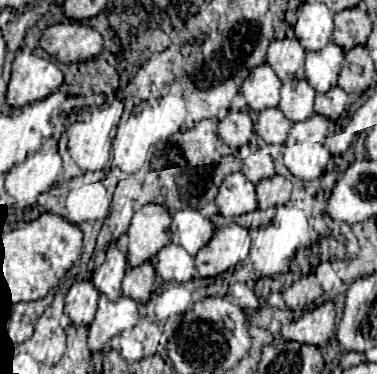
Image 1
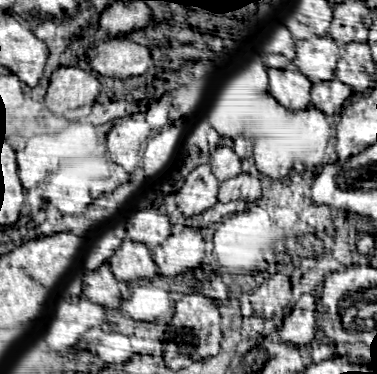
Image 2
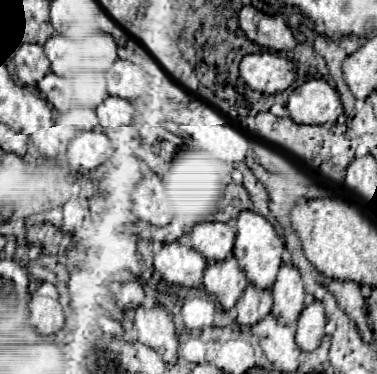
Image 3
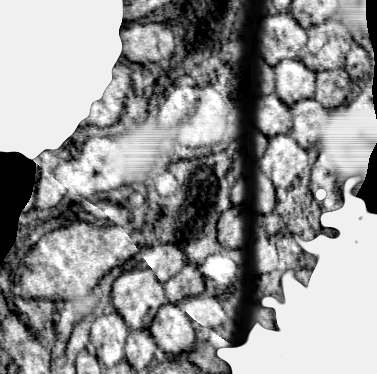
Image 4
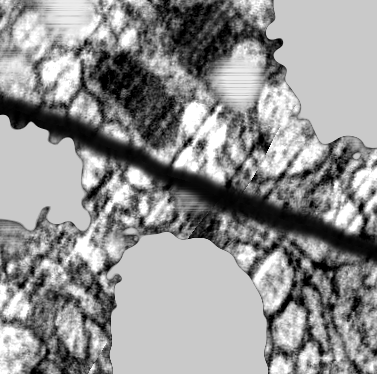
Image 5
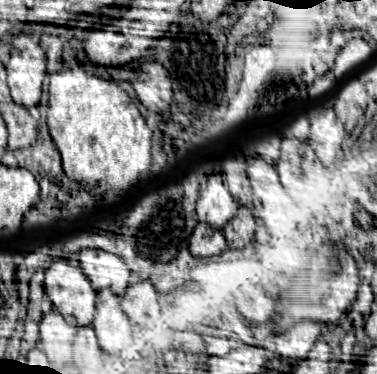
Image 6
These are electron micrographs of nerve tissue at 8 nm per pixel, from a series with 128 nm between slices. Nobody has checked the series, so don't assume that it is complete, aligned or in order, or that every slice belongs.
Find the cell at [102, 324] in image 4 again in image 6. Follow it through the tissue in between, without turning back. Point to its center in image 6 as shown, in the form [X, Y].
[58, 334]

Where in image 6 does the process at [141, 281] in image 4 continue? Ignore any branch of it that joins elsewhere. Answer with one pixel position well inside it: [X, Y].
[70, 290]

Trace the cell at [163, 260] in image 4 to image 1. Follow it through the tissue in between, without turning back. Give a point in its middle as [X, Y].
[190, 228]

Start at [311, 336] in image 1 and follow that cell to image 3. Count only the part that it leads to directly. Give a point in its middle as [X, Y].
[45, 315]

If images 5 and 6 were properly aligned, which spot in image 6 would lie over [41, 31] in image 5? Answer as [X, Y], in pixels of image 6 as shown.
[347, 46]

